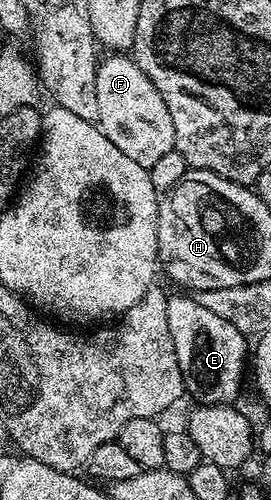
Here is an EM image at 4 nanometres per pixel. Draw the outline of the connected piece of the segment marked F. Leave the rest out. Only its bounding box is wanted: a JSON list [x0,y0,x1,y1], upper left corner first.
[97,52,175,166]

